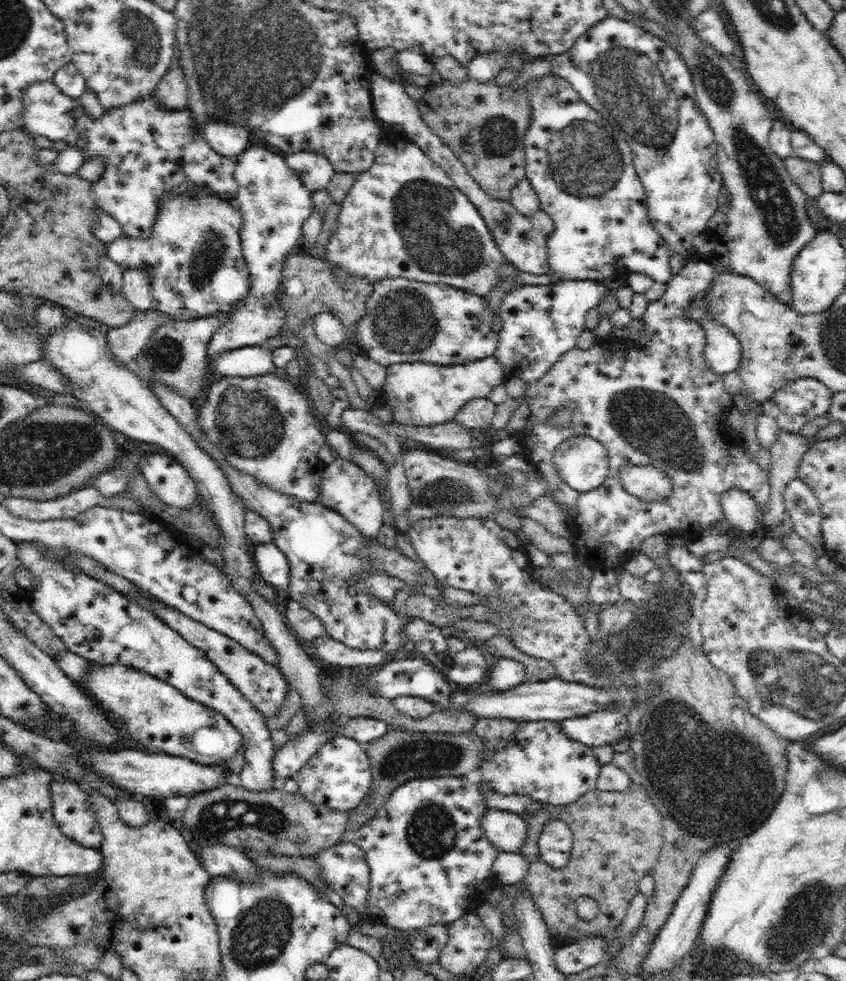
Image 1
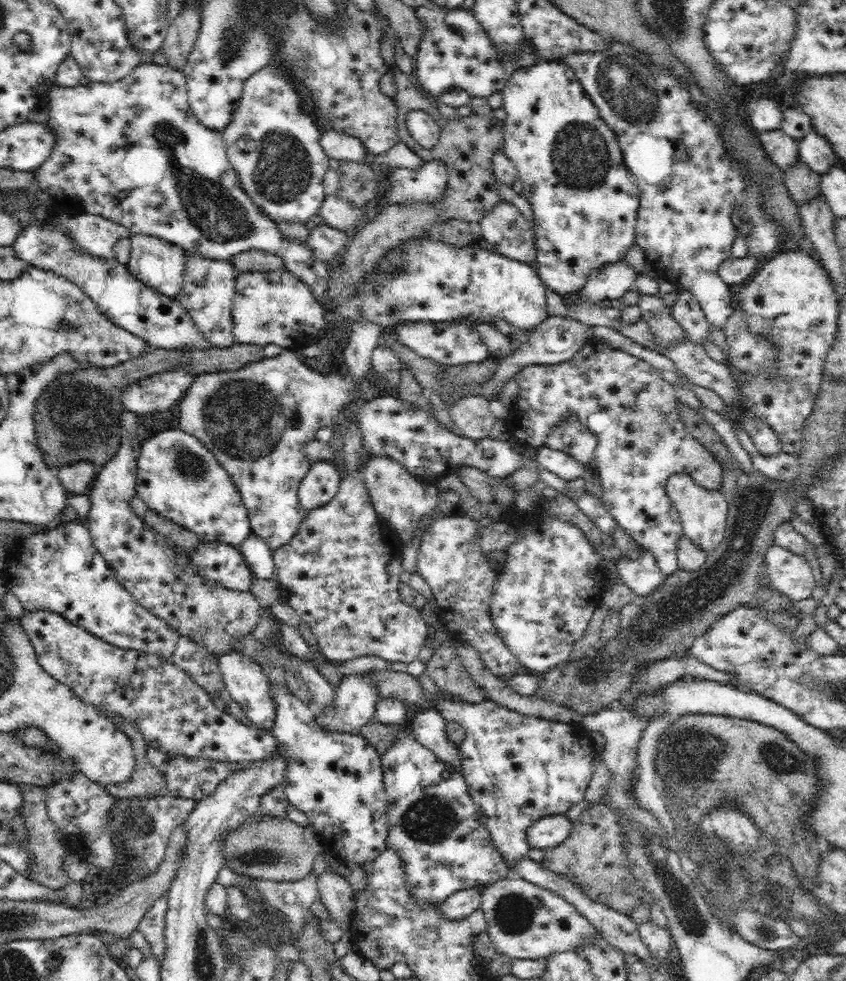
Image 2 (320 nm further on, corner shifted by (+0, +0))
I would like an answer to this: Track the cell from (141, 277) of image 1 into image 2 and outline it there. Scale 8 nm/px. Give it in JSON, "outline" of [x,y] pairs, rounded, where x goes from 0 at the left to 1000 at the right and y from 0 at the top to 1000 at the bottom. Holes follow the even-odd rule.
{"outline":[[[160,239],[151,245],[155,247],[155,263],[150,270],[154,280],[158,280],[160,285],[175,290],[191,301],[208,305],[216,294],[215,281],[221,269],[219,254],[175,239]]]}

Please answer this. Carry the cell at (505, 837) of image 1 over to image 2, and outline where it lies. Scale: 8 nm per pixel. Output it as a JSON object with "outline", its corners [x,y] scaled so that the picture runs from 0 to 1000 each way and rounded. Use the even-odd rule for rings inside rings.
{"outline":[[[669,830],[650,831],[637,834],[624,842],[623,856],[625,864],[643,866],[667,859],[674,852],[676,837]]]}

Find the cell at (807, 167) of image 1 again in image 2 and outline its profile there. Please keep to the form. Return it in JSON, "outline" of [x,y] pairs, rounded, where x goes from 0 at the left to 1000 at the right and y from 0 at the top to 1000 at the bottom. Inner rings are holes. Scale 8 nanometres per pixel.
{"outline":[[[923,130],[914,134],[901,134],[895,136],[904,157],[928,175],[935,170],[944,159],[944,144],[931,139]]]}

